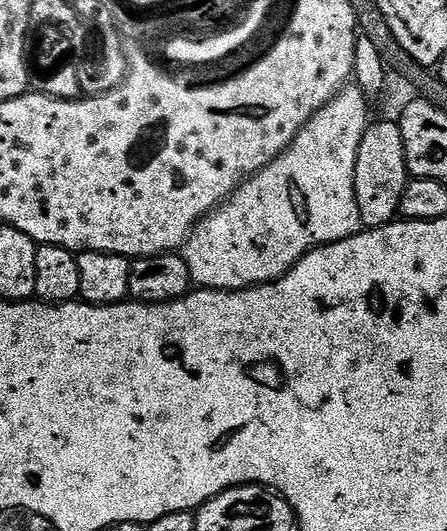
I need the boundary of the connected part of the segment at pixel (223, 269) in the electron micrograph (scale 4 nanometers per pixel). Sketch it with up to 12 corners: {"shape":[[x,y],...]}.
{"shape":[[342,88],[195,225],[199,288],[283,277],[363,228],[368,93]]}

